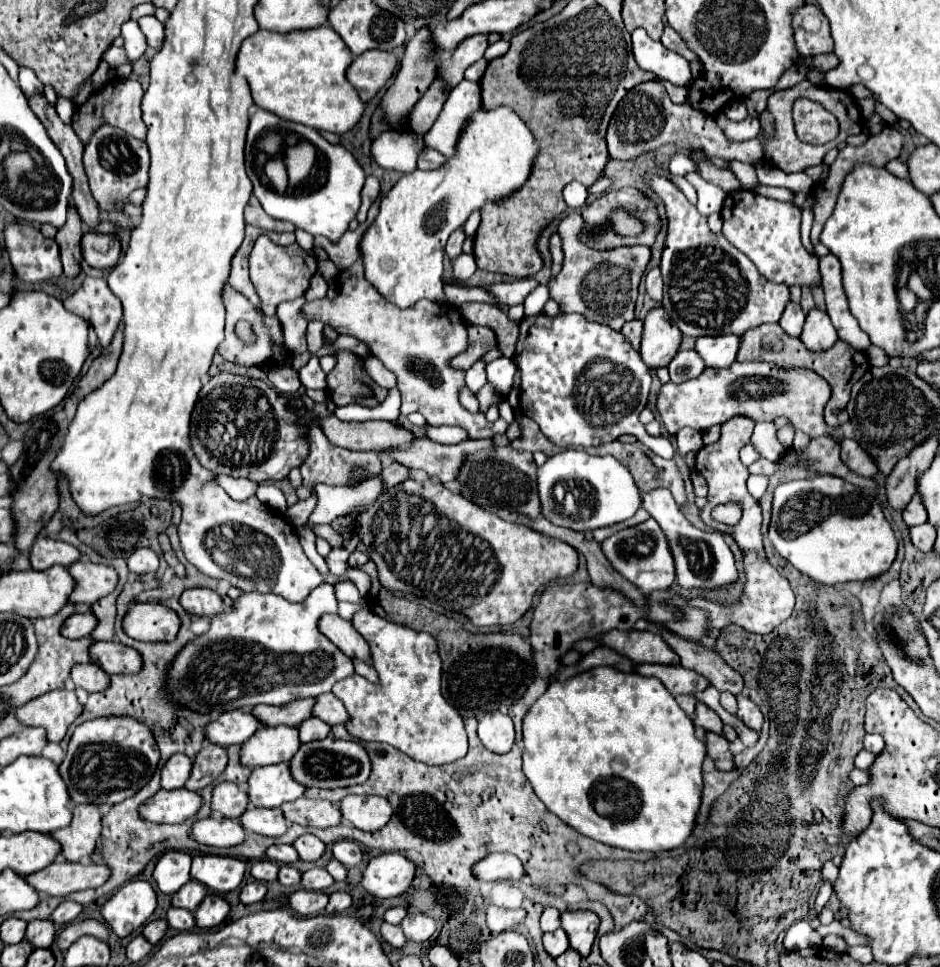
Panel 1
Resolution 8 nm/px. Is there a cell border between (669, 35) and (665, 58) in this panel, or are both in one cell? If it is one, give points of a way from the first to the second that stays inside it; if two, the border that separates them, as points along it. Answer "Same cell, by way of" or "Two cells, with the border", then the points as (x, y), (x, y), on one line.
Two cells, with the border (661, 40), (661, 43), (667, 49), (679, 53), (681, 57), (690, 62)

